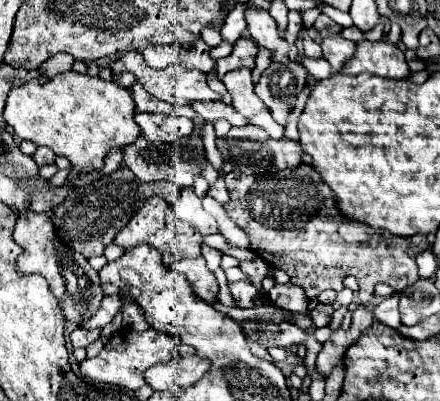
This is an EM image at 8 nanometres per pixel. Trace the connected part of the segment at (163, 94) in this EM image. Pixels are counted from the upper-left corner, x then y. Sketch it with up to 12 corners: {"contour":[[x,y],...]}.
{"contour":[[136,52],[120,56],[112,70],[132,72],[152,96],[186,106],[222,100],[206,74],[174,64],[148,68]]}

